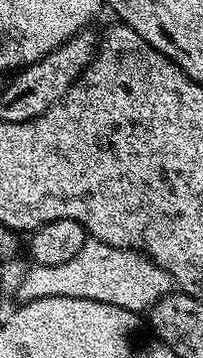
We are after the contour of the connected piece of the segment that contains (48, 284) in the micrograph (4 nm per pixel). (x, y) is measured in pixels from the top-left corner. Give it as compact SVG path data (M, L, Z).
M88 240L69 260L69 264L57 264L56 266L37 266L32 265L31 270L23 274L23 279L19 282L19 299L20 303L32 302L38 298L52 298L53 296L69 296L70 298L80 298L81 300L97 300L101 304L113 304L117 308L134 310L136 312L150 311L154 302L159 302L169 293L172 293L173 283L169 272L165 272L158 266L154 260L148 258L146 254L138 250L126 250L110 246L104 242Z

